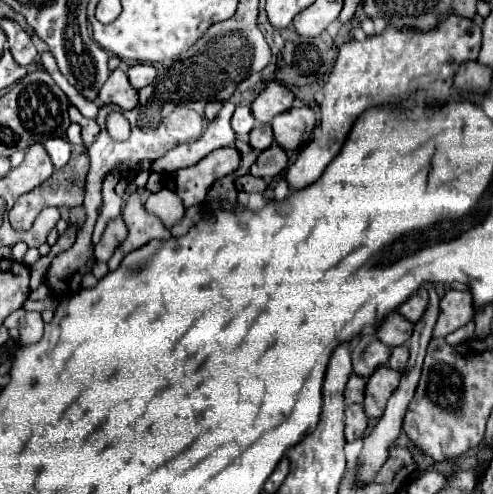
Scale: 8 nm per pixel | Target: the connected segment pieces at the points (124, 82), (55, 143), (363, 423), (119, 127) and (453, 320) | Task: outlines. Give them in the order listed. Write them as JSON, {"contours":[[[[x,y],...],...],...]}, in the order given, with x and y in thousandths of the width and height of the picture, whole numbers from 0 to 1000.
{"contours":[[[[235,140],[223,148],[219,164],[207,172],[203,188],[199,188],[203,209],[219,213],[231,209],[243,221],[272,221],[280,209],[280,184],[272,176],[264,176],[260,152],[252,140]]],[[[122,277],[97,281],[89,289],[89,298],[93,298],[93,306],[97,306],[97,314],[101,314],[101,322],[105,322],[105,330],[110,330],[114,342],[126,342],[142,326],[142,318],[146,318],[142,289],[130,285],[130,281],[122,281]]],[[[706,820],[702,824],[702,893],[722,893],[738,885],[746,864],[746,844],[734,820]]],[[[223,229],[215,253],[219,253],[219,269],[223,269],[235,285],[252,285],[252,281],[260,277],[260,269],[264,269],[264,253],[260,253],[256,237],[243,233],[243,229]]],[[[905,589],[892,609],[892,642],[880,662],[880,682],[905,682],[953,654],[961,642],[961,613],[949,589]]]]}

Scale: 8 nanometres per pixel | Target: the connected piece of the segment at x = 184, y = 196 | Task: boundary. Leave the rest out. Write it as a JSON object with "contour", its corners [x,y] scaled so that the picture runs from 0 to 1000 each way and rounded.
{"contour":[[[450,298],[422,318],[414,318],[402,334],[385,334],[377,342],[361,342],[349,354],[349,374],[357,395],[373,407],[377,419],[406,415],[418,407],[418,391],[438,362],[467,354],[487,334],[487,310],[479,298]]]}

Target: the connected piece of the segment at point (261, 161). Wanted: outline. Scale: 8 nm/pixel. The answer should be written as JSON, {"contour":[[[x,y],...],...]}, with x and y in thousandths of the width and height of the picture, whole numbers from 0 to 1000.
{"contour":[[[560,289],[527,310],[519,330],[507,338],[507,354],[515,358],[560,358],[584,338],[584,314]]]}

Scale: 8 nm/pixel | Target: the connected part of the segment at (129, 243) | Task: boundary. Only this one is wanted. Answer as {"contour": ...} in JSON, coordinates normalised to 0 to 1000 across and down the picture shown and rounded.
{"contour":[[[280,391],[264,395],[247,439],[260,460],[260,480],[256,480],[256,488],[247,488],[247,496],[239,496],[239,504],[223,520],[223,528],[219,528],[223,549],[231,549],[239,540],[239,532],[247,528],[247,520],[256,512],[296,496],[304,484],[341,484],[345,480],[345,464],[337,464],[337,455],[329,455],[329,447],[320,439],[312,439],[308,431],[296,427]]]}

